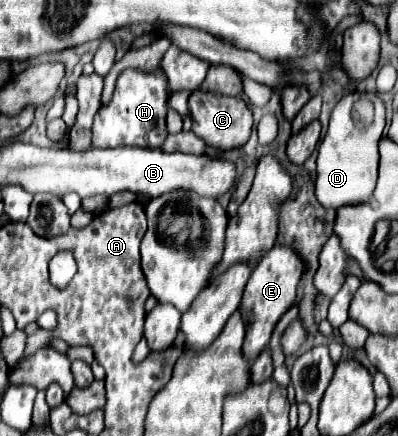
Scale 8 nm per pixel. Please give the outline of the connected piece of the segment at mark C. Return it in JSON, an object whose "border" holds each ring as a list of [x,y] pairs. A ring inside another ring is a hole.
{"border":[[[197,90],[189,98],[189,110],[191,110],[191,118],[193,118],[193,134],[203,138],[203,142],[211,148],[235,150],[235,148],[241,148],[251,136],[253,114],[239,96],[235,96],[235,98],[211,96],[211,94],[203,94],[201,90]],[[199,98],[203,98],[203,100],[199,100]]]}

